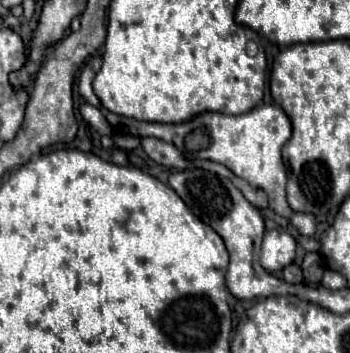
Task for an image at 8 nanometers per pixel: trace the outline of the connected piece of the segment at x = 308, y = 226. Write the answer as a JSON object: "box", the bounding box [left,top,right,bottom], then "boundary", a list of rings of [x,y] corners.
{"box":[290,213,316,237],"boundary":[[[294,213],[294,215],[290,217],[290,223],[292,223],[302,235],[308,235],[308,237],[312,237],[314,231],[316,231],[316,219],[314,219],[314,215],[310,215],[310,213]]]}

